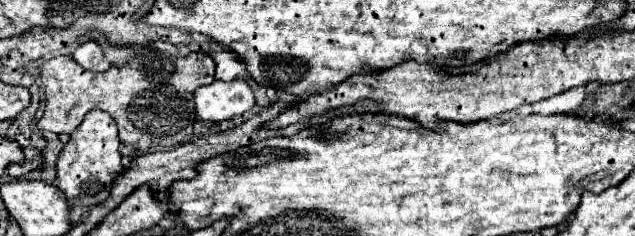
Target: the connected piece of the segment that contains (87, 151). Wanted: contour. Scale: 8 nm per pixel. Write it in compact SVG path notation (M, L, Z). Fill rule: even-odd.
M90 110L82 124L72 132L70 142L62 148L56 162L56 182L58 188L66 194L68 202L82 208L92 208L102 204L110 196L110 186L114 178L124 170L122 156L118 152L118 130L114 118L102 110Z

